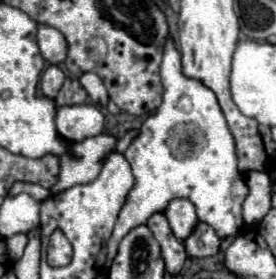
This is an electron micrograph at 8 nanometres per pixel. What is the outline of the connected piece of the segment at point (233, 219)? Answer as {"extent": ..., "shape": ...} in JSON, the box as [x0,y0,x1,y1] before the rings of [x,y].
{"extent":[109,37,247,261],"shape":[[[171,37],[163,49],[161,83],[165,89],[163,103],[143,121],[141,135],[125,151],[125,159],[131,163],[135,175],[135,185],[121,207],[117,225],[109,239],[109,261],[117,255],[119,241],[125,233],[137,225],[145,225],[153,213],[165,211],[171,199],[189,199],[197,209],[199,221],[209,223],[219,237],[237,235],[243,223],[241,203],[247,195],[247,185],[237,169],[235,139],[215,93],[201,81],[183,75],[181,53]]]}

